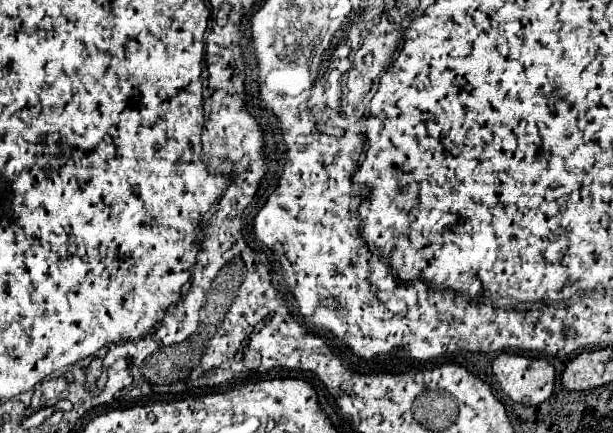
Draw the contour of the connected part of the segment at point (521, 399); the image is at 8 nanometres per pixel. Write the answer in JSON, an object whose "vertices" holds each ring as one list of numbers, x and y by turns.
{"vertices":[[499,354,493,360,493,374,501,390,523,406,539,406,553,392,555,370,543,358]]}

